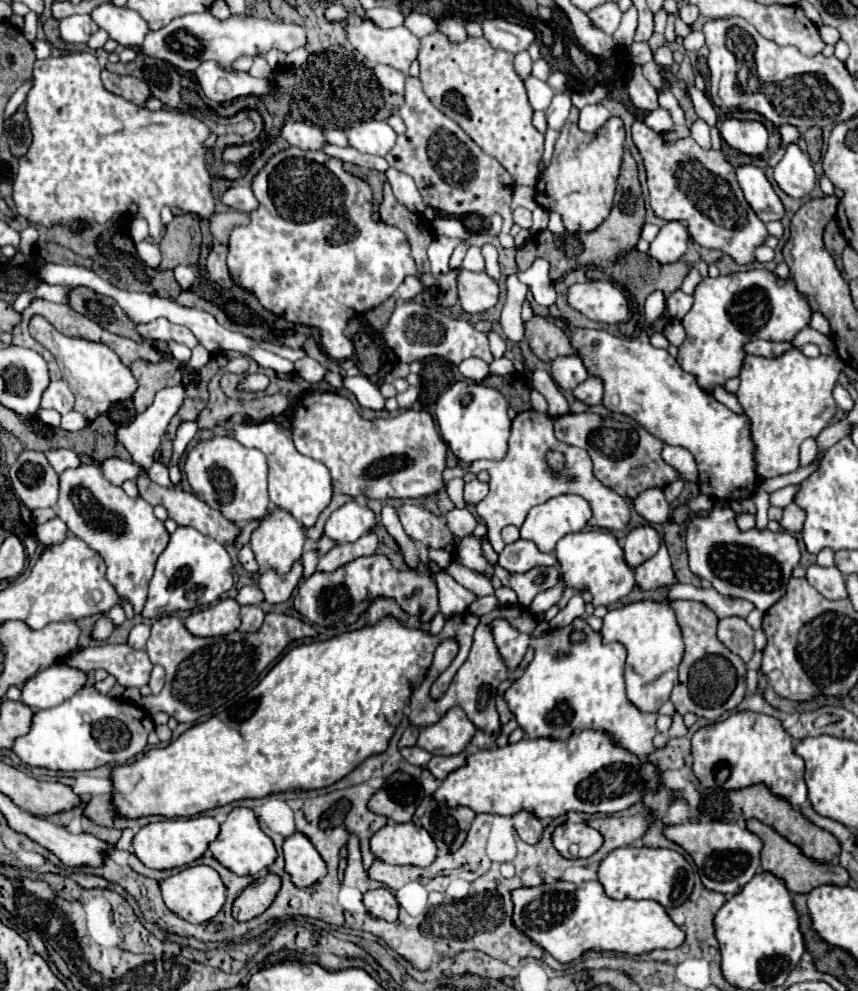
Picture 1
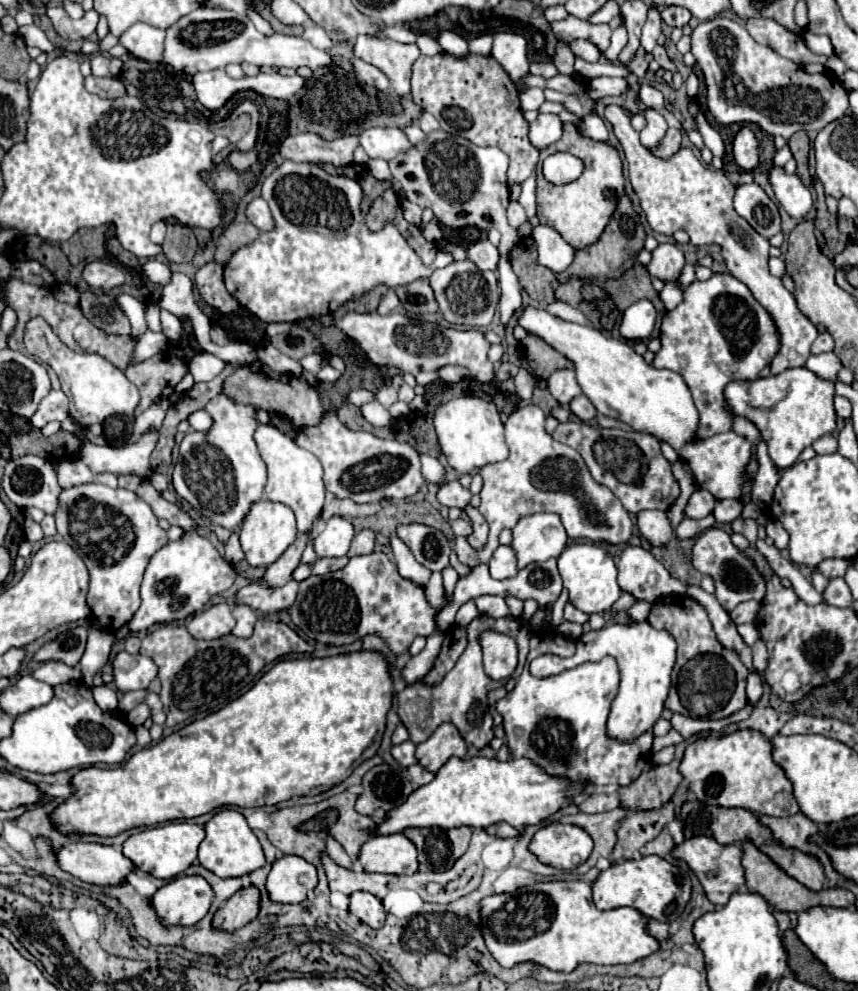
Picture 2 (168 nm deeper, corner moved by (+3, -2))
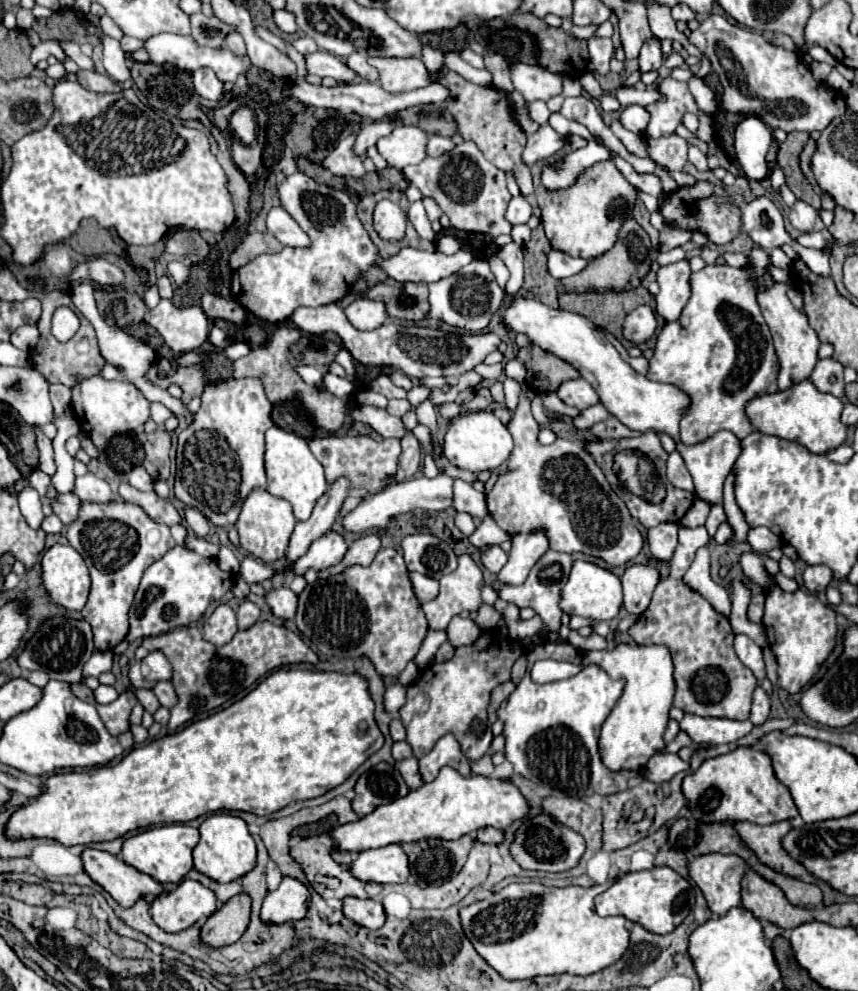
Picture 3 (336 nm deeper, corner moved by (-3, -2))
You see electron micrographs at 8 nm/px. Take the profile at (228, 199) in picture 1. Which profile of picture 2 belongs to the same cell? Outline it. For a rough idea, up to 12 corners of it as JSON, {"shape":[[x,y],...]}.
{"shape":[[255,198],[247,206],[247,218],[261,232],[275,228],[269,204]]}

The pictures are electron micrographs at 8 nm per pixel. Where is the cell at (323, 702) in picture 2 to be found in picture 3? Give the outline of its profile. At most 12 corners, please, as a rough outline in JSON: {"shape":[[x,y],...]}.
{"shape":[[281,668],[7,822],[63,846],[267,816],[383,746],[361,674]]}

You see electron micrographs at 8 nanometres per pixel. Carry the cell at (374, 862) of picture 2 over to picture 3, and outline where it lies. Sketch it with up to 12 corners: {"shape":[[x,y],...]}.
{"shape":[[403,848],[359,852],[351,874],[363,882],[407,882]]}

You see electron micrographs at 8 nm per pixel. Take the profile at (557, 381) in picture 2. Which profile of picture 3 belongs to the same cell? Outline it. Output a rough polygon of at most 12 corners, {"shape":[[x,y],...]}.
{"shape":[[585,378],[563,382],[557,396],[567,406],[599,402]]}

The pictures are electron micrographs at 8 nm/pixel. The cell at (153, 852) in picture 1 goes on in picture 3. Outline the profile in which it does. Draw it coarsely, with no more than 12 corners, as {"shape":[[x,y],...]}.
{"shape":[[157,826],[127,838],[129,866],[177,884],[193,868],[199,830]]}

